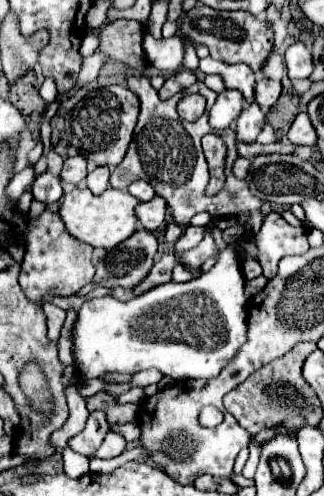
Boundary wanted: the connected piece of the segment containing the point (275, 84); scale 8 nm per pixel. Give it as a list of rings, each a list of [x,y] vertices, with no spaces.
[[[258,77],[256,79],[256,103],[266,111],[270,109],[278,97],[280,97],[280,91],[282,91],[282,85],[280,81],[272,81],[268,77]]]

